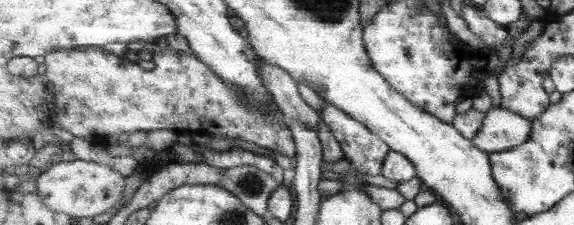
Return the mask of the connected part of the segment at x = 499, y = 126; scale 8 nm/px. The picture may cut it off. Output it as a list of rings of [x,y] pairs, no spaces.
[[[492,108],[484,128],[473,141],[489,153],[504,152],[526,144],[533,133],[533,121],[516,111]]]

